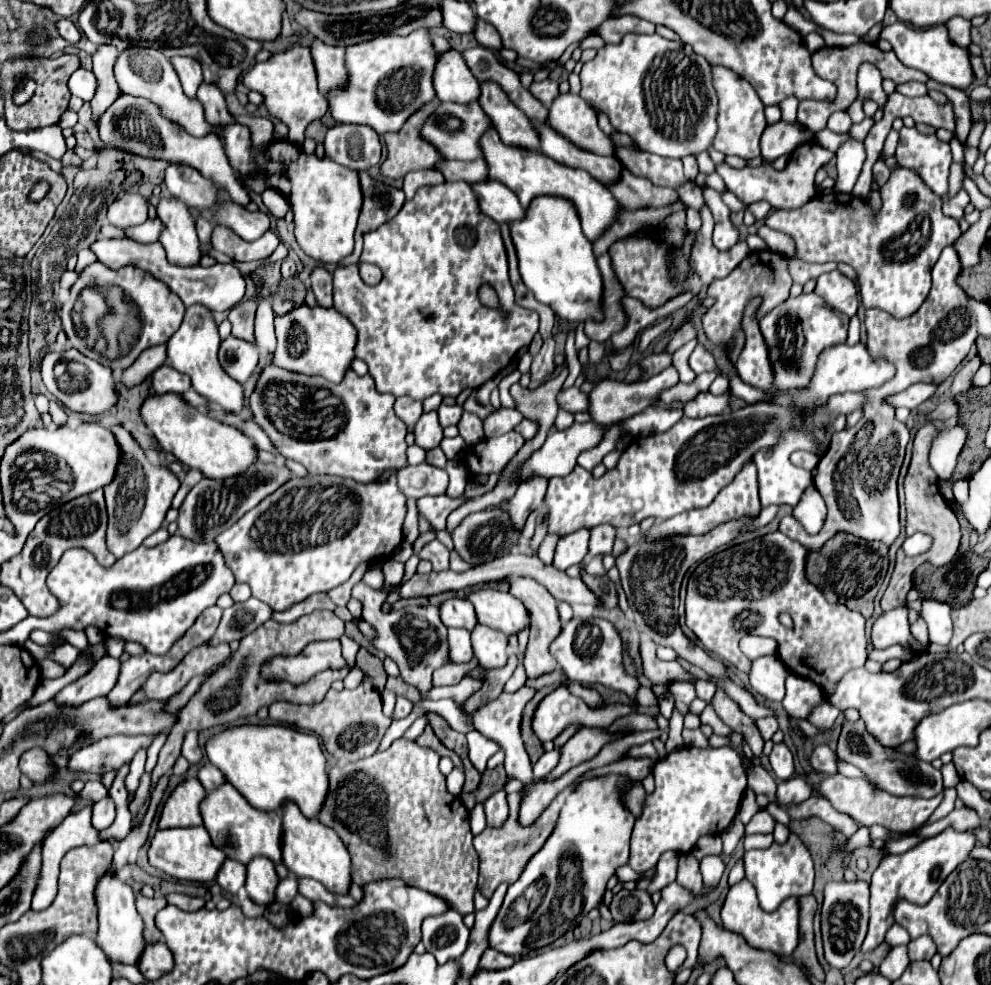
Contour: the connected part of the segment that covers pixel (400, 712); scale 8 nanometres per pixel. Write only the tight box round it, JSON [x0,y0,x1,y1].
[393,696,413,720]

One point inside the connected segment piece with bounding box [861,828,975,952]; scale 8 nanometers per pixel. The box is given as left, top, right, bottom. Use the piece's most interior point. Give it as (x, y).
(915, 876)

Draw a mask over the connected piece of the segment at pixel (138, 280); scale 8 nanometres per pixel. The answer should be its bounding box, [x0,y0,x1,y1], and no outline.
[71,262,185,368]

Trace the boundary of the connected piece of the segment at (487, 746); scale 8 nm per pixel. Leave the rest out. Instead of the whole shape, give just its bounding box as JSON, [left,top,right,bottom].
[467,732,499,772]

